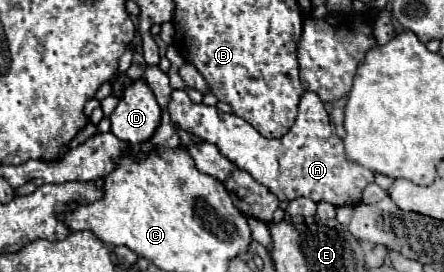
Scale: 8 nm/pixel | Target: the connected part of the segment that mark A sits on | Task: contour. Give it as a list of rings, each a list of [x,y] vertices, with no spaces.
[[[173,90],[171,92],[171,98],[169,98],[169,106],[167,106],[169,114],[171,114],[171,120],[175,126],[187,130],[189,134],[205,140],[205,142],[211,142],[215,144],[221,154],[225,158],[229,158],[239,170],[245,170],[249,172],[259,184],[263,184],[269,192],[273,192],[279,200],[293,200],[297,196],[305,196],[305,198],[311,198],[313,202],[329,202],[333,206],[357,206],[361,202],[361,194],[365,190],[367,184],[373,182],[373,172],[371,170],[365,170],[363,166],[359,164],[353,164],[345,158],[345,152],[343,152],[343,140],[335,134],[335,126],[329,118],[329,114],[325,112],[325,106],[321,102],[321,98],[315,94],[315,92],[305,92],[301,96],[301,102],[299,102],[299,114],[297,114],[297,120],[293,124],[293,128],[279,140],[269,140],[265,136],[259,136],[259,132],[247,124],[243,118],[235,116],[235,114],[225,114],[221,110],[217,110],[215,106],[205,106],[205,104],[193,104],[187,96],[185,90]]]

